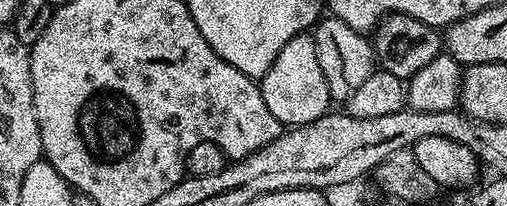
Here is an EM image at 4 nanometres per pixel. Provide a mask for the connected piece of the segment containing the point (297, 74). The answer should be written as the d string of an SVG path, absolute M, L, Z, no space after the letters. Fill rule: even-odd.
M308 34L290 38L290 42L286 42L286 46L278 50L278 58L274 58L270 70L265 76L259 77L258 83L270 114L274 114L274 118L278 118L282 126L314 122L327 116L333 103L326 86L326 74L322 74L322 66L318 63L315 39Z

